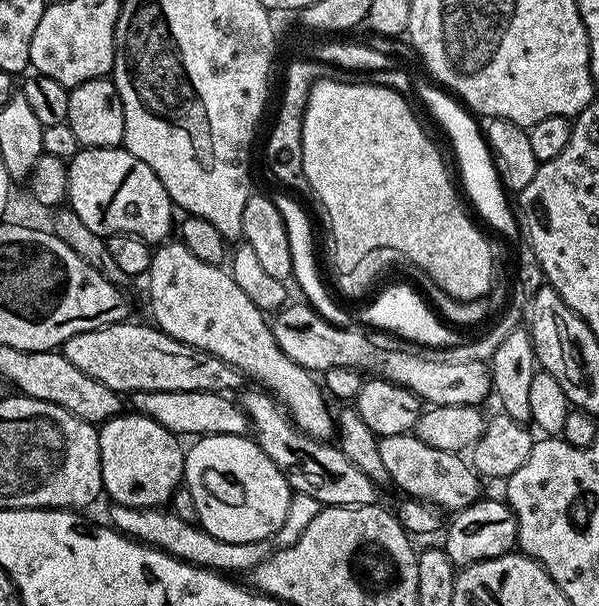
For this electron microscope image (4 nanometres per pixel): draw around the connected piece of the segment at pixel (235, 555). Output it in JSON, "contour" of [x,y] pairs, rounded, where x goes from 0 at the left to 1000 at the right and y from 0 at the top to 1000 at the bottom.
{"contour":[[[492,812],[486,822],[482,848],[469,868],[452,883],[451,891],[431,891],[429,894],[369,894],[356,888],[349,880],[334,871],[327,863],[304,858],[290,843],[264,842],[260,838],[210,838],[207,832],[192,832],[190,866],[214,888],[224,888],[254,904],[264,904],[267,911],[279,911],[284,917],[294,917],[299,924],[307,924],[311,931],[322,931],[327,937],[344,937],[357,941],[367,947],[392,947],[386,944],[417,946],[419,939],[437,931],[456,909],[456,899],[461,906],[487,904],[509,881],[516,870],[516,861],[529,855],[536,835],[529,822],[516,822],[516,815]]]}

